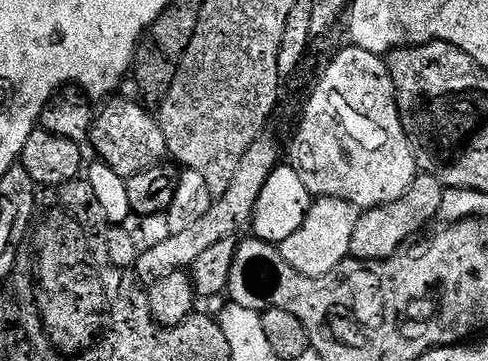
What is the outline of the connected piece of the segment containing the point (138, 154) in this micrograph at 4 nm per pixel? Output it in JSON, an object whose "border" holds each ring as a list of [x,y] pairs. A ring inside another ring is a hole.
{"border":[[[118,98],[108,101],[104,105],[108,106],[96,113],[95,122],[91,126],[89,146],[99,153],[98,161],[113,168],[115,174],[129,179],[134,174],[140,174],[160,165],[168,157],[168,152],[165,144],[165,132],[161,132],[158,117],[152,111],[150,114],[147,111],[150,109],[138,101],[136,101],[137,103],[126,102],[125,99]]]}

